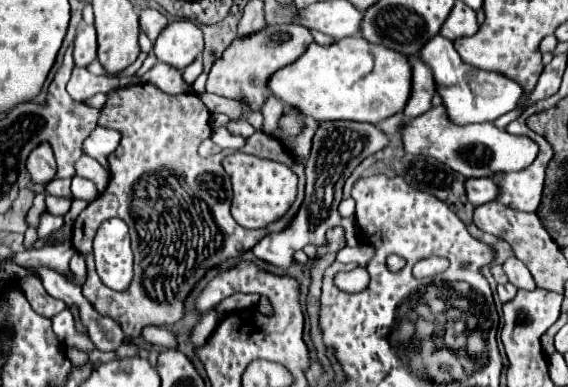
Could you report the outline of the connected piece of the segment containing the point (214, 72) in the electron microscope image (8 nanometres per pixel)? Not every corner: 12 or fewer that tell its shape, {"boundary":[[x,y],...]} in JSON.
{"boundary":[[298,23],[236,37],[206,91],[260,111],[268,79],[312,43]]}

